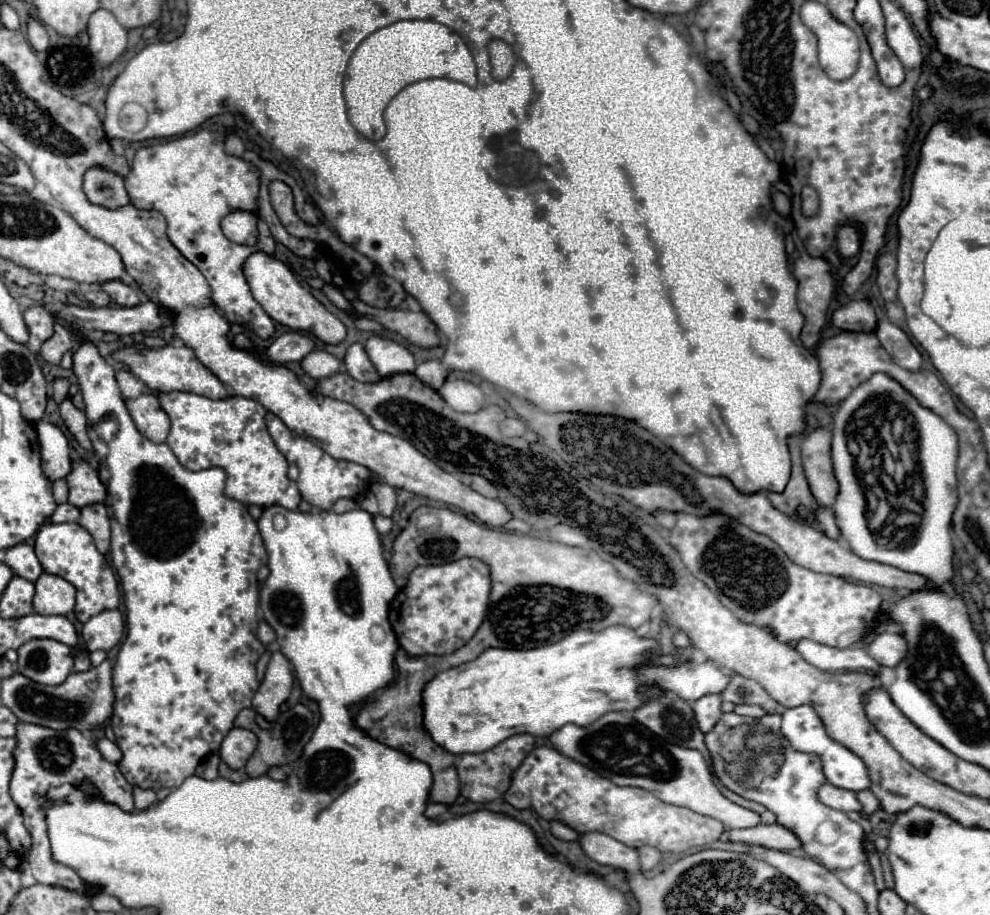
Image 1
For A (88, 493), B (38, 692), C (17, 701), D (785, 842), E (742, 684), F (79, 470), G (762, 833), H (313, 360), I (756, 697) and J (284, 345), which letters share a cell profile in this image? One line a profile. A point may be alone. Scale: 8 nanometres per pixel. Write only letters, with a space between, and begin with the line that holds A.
A F
B C
D G
E I
H
J

